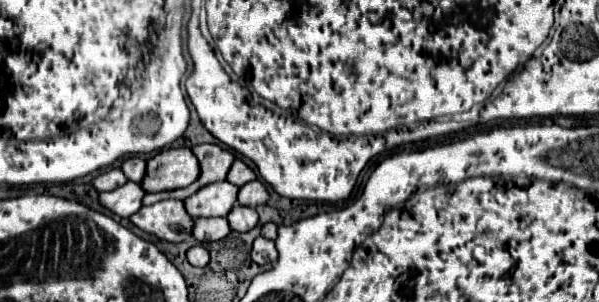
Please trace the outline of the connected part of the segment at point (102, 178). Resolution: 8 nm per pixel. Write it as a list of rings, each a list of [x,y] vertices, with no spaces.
[[[111,168],[111,170],[107,170],[107,172],[99,174],[99,176],[95,176],[95,178],[91,180],[93,188],[95,188],[95,190],[99,190],[99,192],[115,190],[115,188],[123,186],[125,182],[127,182],[127,178],[125,178],[125,174],[123,174],[119,168]]]

